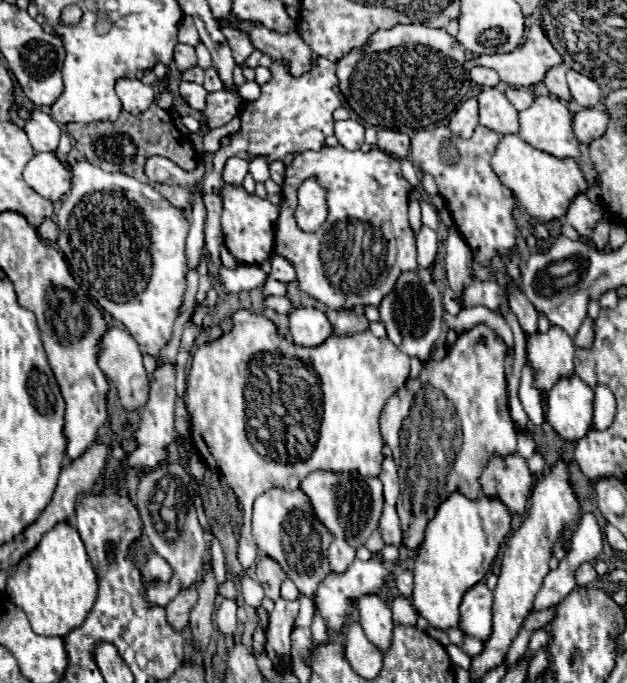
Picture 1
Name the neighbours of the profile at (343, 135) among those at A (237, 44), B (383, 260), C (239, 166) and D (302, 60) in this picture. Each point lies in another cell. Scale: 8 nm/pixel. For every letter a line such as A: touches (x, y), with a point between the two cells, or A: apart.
A: apart
B: touches (348, 149)
C: apart
D: apart

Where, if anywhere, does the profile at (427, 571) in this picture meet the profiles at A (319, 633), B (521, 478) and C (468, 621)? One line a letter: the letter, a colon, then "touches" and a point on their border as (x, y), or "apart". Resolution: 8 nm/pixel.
A: apart
B: touches (501, 501)
C: touches (461, 600)

